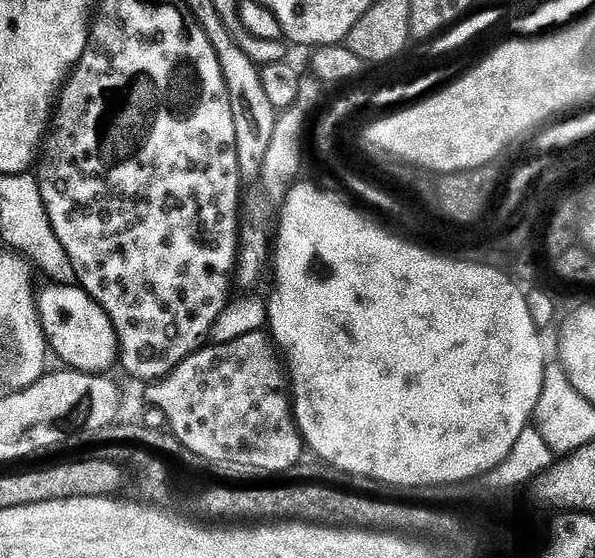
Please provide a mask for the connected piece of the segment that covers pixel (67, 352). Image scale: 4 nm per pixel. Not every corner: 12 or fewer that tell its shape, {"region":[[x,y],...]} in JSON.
{"region":[[84,288],[39,296],[54,357],[105,374],[117,331]]}

